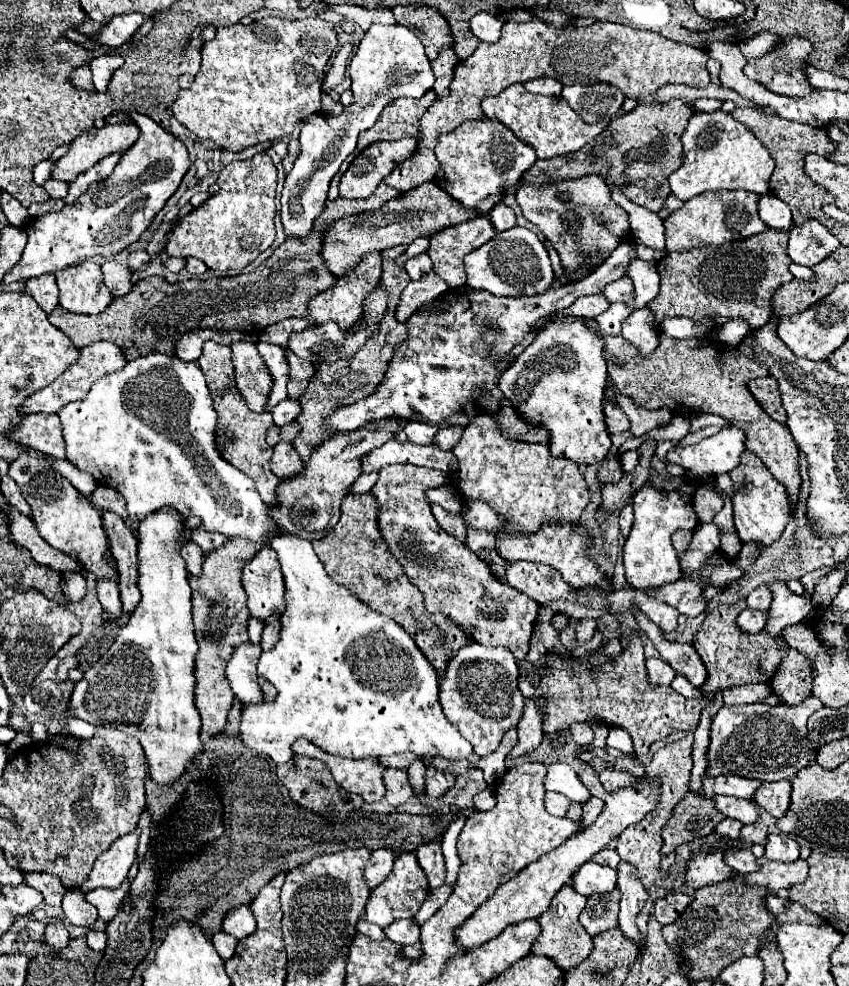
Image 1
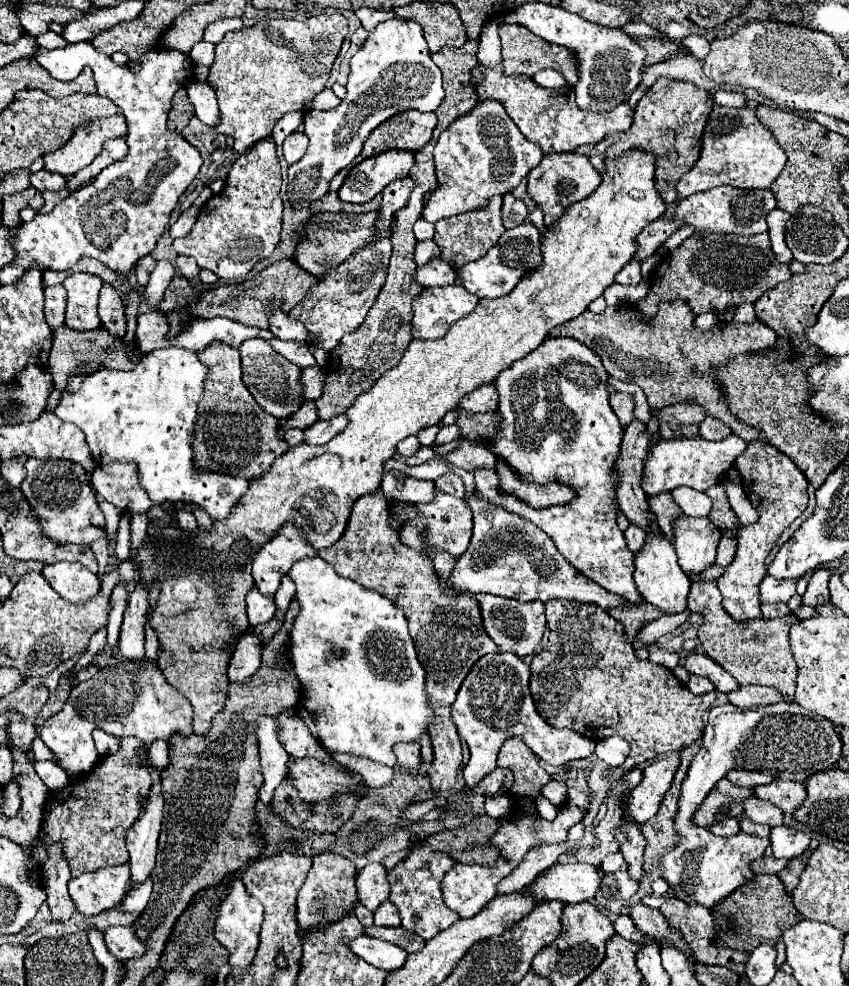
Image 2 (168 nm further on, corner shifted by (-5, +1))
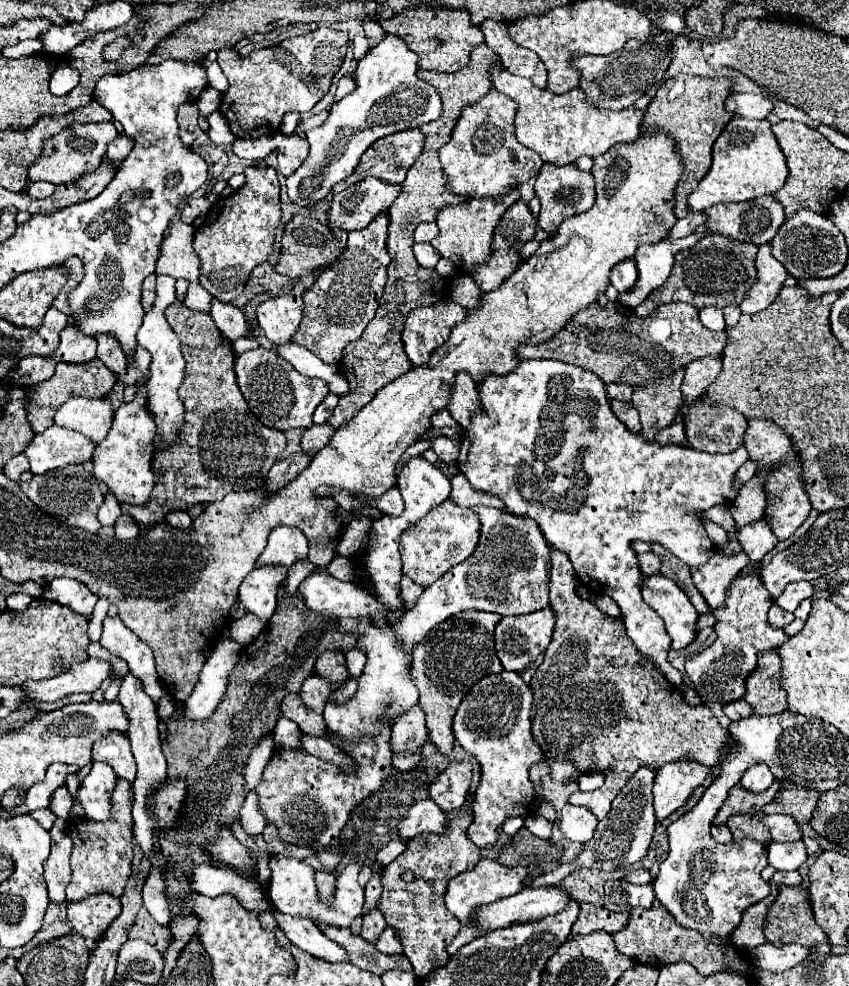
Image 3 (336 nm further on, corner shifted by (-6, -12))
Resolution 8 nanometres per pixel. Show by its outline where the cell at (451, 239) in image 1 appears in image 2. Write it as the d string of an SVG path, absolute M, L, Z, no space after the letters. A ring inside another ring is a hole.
M494 196L494 200L490 200L490 204L482 212L464 212L462 216L454 216L454 218L450 216L434 224L436 226L434 242L440 248L440 260L450 264L454 274L460 274L464 264L482 258L484 252L490 250L498 242L498 238L504 234L506 228L500 218L500 206L502 206L502 196Z

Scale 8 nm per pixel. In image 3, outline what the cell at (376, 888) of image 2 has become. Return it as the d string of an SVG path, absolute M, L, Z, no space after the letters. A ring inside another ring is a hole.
M375 909L373 913L369 915L363 915L363 929L361 929L361 937L367 941L367 943L377 943L379 935L383 933L385 929L385 921L383 921L383 915L379 909Z

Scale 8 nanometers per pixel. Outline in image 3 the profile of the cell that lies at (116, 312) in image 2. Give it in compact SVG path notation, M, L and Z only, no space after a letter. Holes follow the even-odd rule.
M97 337L97 343L99 343L97 357L103 361L103 365L107 365L107 369L111 369L115 375L125 375L127 359L119 349L119 343L109 337Z

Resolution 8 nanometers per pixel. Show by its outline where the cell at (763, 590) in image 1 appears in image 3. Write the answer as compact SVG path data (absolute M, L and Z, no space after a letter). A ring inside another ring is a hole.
M797 581L797 583L791 583L785 587L785 591L775 599L775 603L779 607L783 607L785 611L795 611L799 607L799 603L803 599L809 599L813 595L813 585L807 583L807 581Z

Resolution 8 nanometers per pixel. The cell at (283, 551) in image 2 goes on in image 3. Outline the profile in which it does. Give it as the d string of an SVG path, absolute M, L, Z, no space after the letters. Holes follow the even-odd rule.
M275 527L257 565L267 565L267 561L273 561L273 565L291 567L295 561L307 559L307 551L309 543L303 531L295 527Z

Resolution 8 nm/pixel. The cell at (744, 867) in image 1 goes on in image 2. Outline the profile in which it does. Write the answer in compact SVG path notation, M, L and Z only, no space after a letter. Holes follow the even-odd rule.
M758 858L750 864L754 874L778 874L788 862L786 860L778 860L778 858Z

